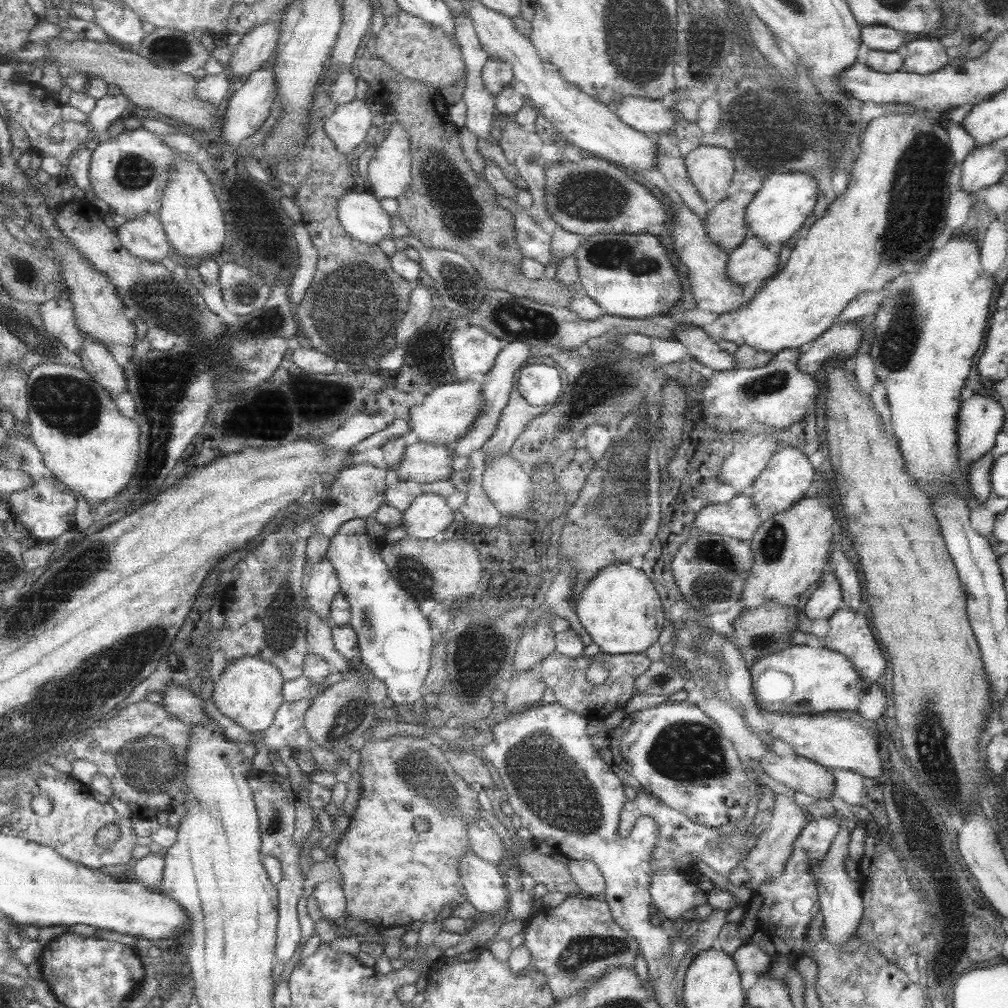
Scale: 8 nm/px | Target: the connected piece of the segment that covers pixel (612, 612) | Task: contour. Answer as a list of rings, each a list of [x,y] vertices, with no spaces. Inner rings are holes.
[[[617,562],[598,571],[598,576],[579,593],[574,610],[584,630],[591,636],[594,644],[598,644],[601,654],[640,654],[645,653],[657,642],[658,636],[667,624],[660,602],[661,598],[652,584],[652,579],[648,578],[641,568],[630,566],[629,562]]]

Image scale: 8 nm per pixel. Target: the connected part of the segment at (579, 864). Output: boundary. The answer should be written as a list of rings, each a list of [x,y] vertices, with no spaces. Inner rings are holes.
[[[569,859],[567,867],[581,896],[590,899],[603,896],[606,884],[600,869],[593,862]]]

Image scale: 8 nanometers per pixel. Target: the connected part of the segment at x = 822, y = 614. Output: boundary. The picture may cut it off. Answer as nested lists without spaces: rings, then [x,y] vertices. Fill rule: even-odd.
[[[828,570],[824,579],[814,588],[803,610],[810,620],[829,619],[834,612],[845,607],[840,583],[833,571]]]

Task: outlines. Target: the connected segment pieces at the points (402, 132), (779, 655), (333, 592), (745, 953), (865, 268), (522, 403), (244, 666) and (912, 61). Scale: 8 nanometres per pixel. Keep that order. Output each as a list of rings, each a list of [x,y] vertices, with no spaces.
[[[399,121],[376,150],[369,167],[372,192],[379,198],[397,198],[413,185],[411,135]]]
[[[790,645],[760,657],[750,671],[754,703],[763,710],[780,714],[856,711],[860,699],[870,690],[846,656],[826,648]]]
[[[329,559],[314,564],[306,591],[307,602],[311,604],[311,609],[322,618],[331,621],[334,601],[341,593],[343,591],[340,577]]]
[[[742,945],[734,954],[731,954],[736,963],[738,972],[742,974],[742,986],[752,986],[763,972],[770,970],[773,961],[759,947],[754,945]]]
[[[891,109],[870,120],[863,132],[859,138],[860,152],[853,159],[848,188],[838,194],[804,238],[796,238],[788,263],[764,283],[763,289],[757,291],[748,306],[722,314],[711,324],[700,326],[714,342],[725,340],[772,356],[786,349],[805,349],[831,327],[836,316],[854,298],[864,292],[884,293],[885,286],[900,274],[918,271],[918,262],[926,256],[922,240],[932,240],[936,232],[942,232],[946,220],[949,203],[946,180],[955,166],[947,129],[927,113],[920,115]]]
[[[517,391],[509,394],[508,404],[502,410],[493,436],[474,454],[473,465],[483,466],[488,457],[508,453],[516,438],[526,429],[528,421],[546,410],[544,406],[532,406]]]
[[[258,656],[240,658],[229,665],[216,682],[212,700],[226,716],[240,726],[250,732],[262,734],[275,724],[280,707],[284,706],[284,685],[287,681],[283,671],[267,659]]]
[[[938,38],[916,39],[904,44],[902,71],[928,74],[949,63],[949,56]]]

